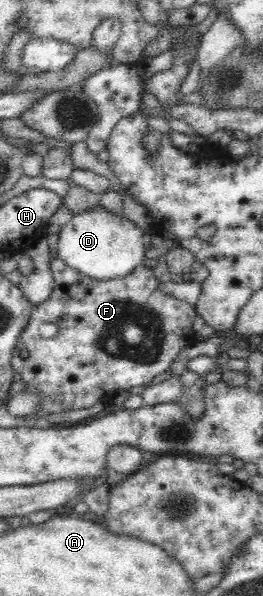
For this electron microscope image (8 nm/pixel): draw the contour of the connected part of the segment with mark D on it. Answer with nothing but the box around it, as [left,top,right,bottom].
[57,207,147,280]

